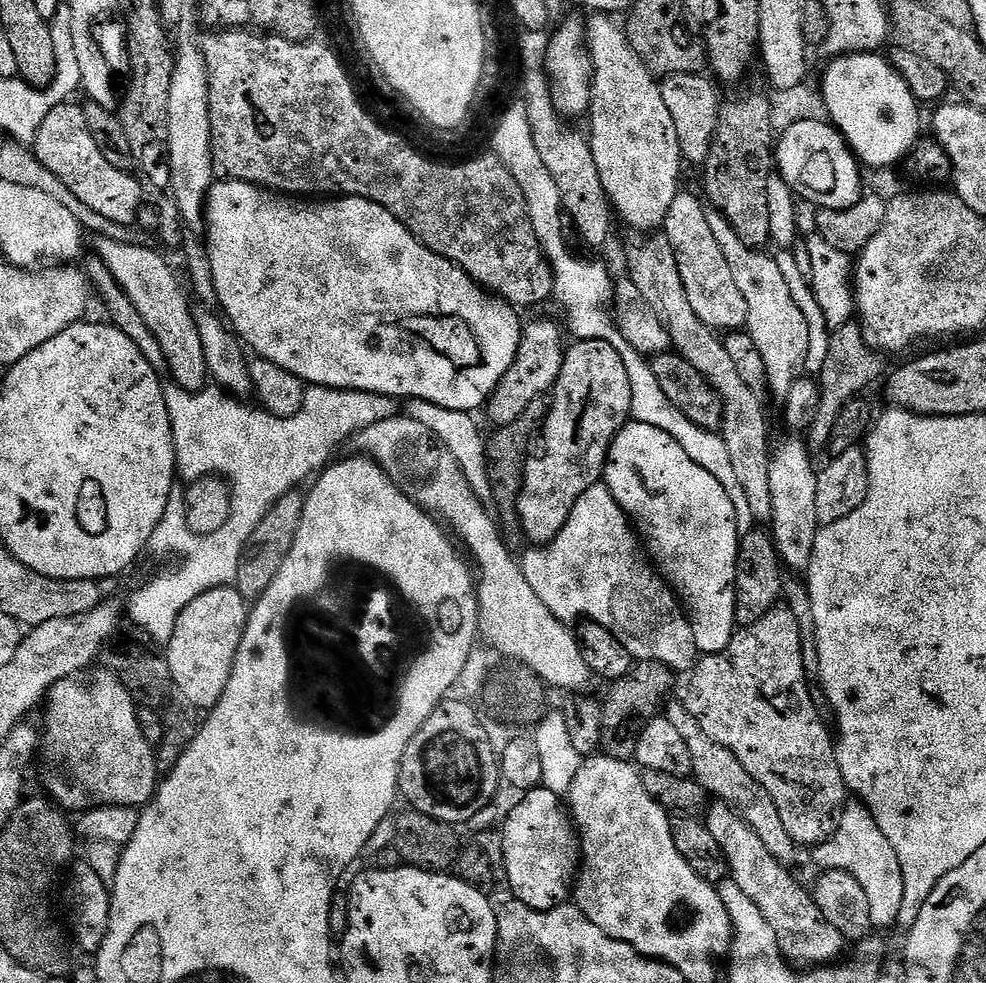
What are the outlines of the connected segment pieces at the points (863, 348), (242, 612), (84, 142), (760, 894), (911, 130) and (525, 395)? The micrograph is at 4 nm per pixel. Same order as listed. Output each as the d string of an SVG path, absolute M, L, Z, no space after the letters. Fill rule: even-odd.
M859 323L843 325L827 337L824 361L818 373L820 409L812 425L806 429L806 443L813 453L823 453L827 449L828 441L833 437L834 422L838 422L838 414L842 414L842 406L864 394L880 375L885 375L884 360L885 357L881 353L868 347Z
M235 586L210 590L182 610L174 626L174 638L166 646L166 655L175 691L180 691L194 707L210 710L222 698L232 677L249 611L249 601L242 598Z
M76 102L59 104L46 114L45 121L38 130L34 151L38 162L54 174L83 204L90 206L94 214L102 214L102 218L110 218L110 222L127 224L137 223L140 216L140 203L146 200L144 189L139 179L131 171L123 172L106 162L98 145L90 134L86 114L83 107Z
M719 802L709 803L706 809L706 823L710 834L714 834L714 839L718 841L718 846L722 846L722 854L728 863L730 878L736 883L738 890L742 890L742 894L746 894L746 898L750 898L750 902L754 902L754 906L758 906L758 910L762 910L762 918L766 918L766 922L770 922L770 930L774 930L779 955L783 956L789 965L829 965L839 961L845 955L844 936L838 934L838 930L834 930L834 926L830 926L830 922L826 922L826 914L822 914L822 910L818 910L818 902L812 896L811 891L807 887L804 889L788 873L789 869L781 864L778 858L774 858L774 854L770 854L770 850L766 850L762 838L758 838L758 834L754 834L754 830L750 830L748 823L731 806Z
M870 51L833 59L824 72L822 89L826 116L840 127L857 158L872 168L888 168L899 160L901 163L921 139L921 105L902 74L894 70L891 59L880 56Z
M536 320L533 324L525 323L520 334L518 354L506 370L502 382L492 392L486 405L486 413L493 420L493 425L503 426L510 422L518 422L522 418L526 406L539 396L546 396L556 387L556 379L562 370L562 362L566 351L565 333L552 320Z

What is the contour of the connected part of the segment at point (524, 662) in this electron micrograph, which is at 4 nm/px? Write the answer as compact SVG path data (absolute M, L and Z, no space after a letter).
M397 414L394 418L386 418L386 422L374 422L374 426L366 426L366 430L356 433L354 444L368 459L376 461L376 465L409 496L415 504L425 512L435 514L441 521L448 520L447 527L454 533L455 539L466 549L467 555L480 563L478 568L478 587L476 597L480 603L480 636L483 643L493 653L501 652L509 656L517 665L528 668L542 680L549 689L561 688L564 692L580 692L594 680L591 670L586 666L586 658L580 653L580 641L576 633L565 621L559 620L550 610L546 610L546 602L534 594L530 582L526 582L521 561L516 560L507 544L504 543L502 529L497 521L487 516L482 502L474 496L470 483L447 447L440 443L435 434L405 414Z

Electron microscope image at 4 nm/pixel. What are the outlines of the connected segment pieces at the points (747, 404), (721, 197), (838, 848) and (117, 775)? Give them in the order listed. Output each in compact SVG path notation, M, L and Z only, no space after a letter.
M632 234L628 240L628 270L626 276L631 279L635 286L638 286L639 293L646 298L647 305L654 310L656 317L662 322L662 326L672 339L672 347L722 398L724 407L724 422L722 425L722 435L726 442L726 450L730 454L730 463L734 465L734 475L738 477L738 483L742 485L742 490L746 490L746 502L750 502L753 521L771 521L772 518L772 498L770 496L770 444L768 448L768 416L764 413L764 400L761 396L750 390L745 382L742 382L741 375L737 373L726 352L723 339L718 335L717 329L706 326L698 314L694 314L694 306L690 306L690 298L686 298L686 286L682 286L682 274L678 274L678 262L674 250L670 246L667 236L663 234Z
M744 92L737 100L725 99L721 103L720 125L716 127L712 149L709 150L708 159L702 165L702 171L704 171L705 192L703 195L707 203L725 216L734 226L738 236L742 238L742 242L746 242L746 246L763 249L764 243L772 240L768 183L774 175L774 133L770 124L770 102L764 92L763 94Z
M857 806L857 808L849 807L846 814L842 818L842 822L838 826L838 830L815 849L817 869L820 870L842 870L854 874L854 878L858 878L858 882L862 882L862 890L866 890L866 898L870 898L870 906L872 907L872 927L876 930L884 930L880 928L892 928L898 918L898 910L902 910L902 890L904 889L904 879L902 878L902 866L898 866L898 854L894 854L894 846L890 846L890 842L886 842L886 834L882 834L882 830L878 830L878 822L874 822L874 818L870 814L870 810L865 807Z
M93 666L74 674L47 692L47 704L44 728L42 724L42 756L48 759L47 795L61 809L75 814L102 804L139 809L155 797L156 753L143 736L133 693L113 672Z

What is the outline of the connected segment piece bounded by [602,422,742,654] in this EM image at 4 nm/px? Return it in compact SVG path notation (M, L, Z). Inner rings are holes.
M635 422L625 424L624 429L614 438L608 451L608 460L604 463L602 480L634 525L643 547L650 553L656 571L664 577L688 613L697 653L726 650L738 631L736 559L742 533L736 529L734 502L730 502L730 494L726 494L722 482L698 466L698 462L694 462L694 458L690 458L690 454L686 454L686 450L682 450L674 438L670 438L670 434L654 426Z

